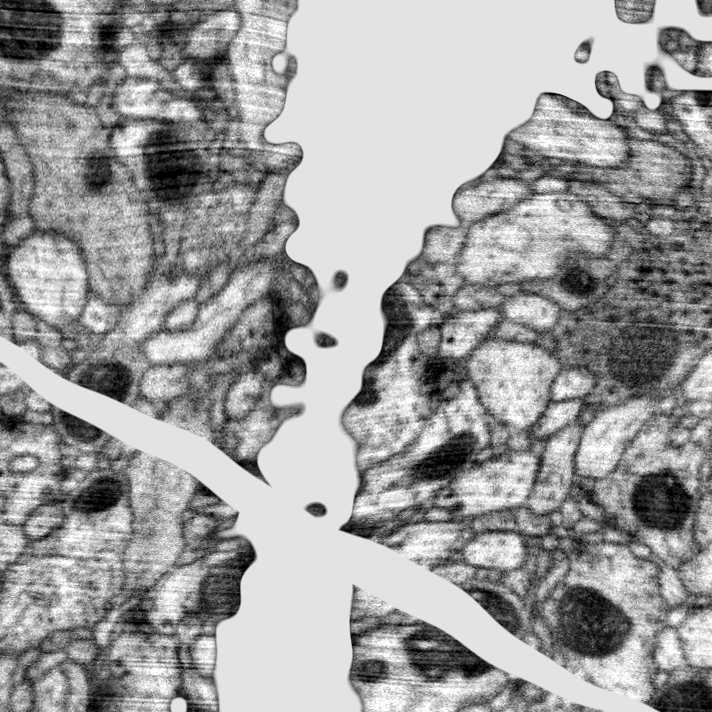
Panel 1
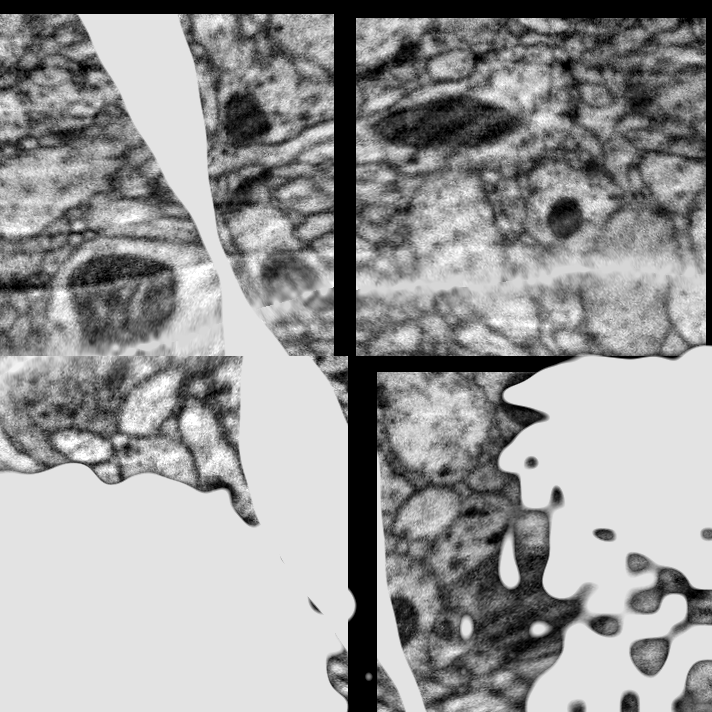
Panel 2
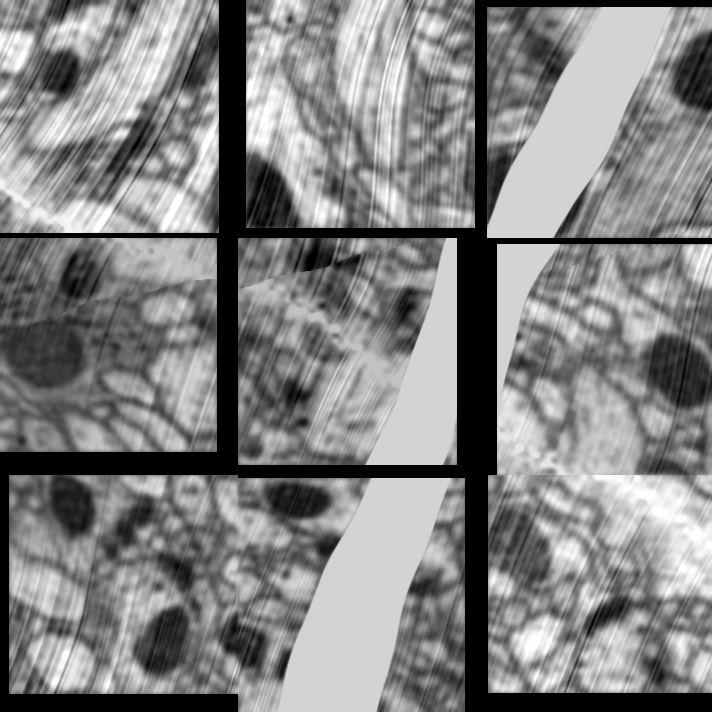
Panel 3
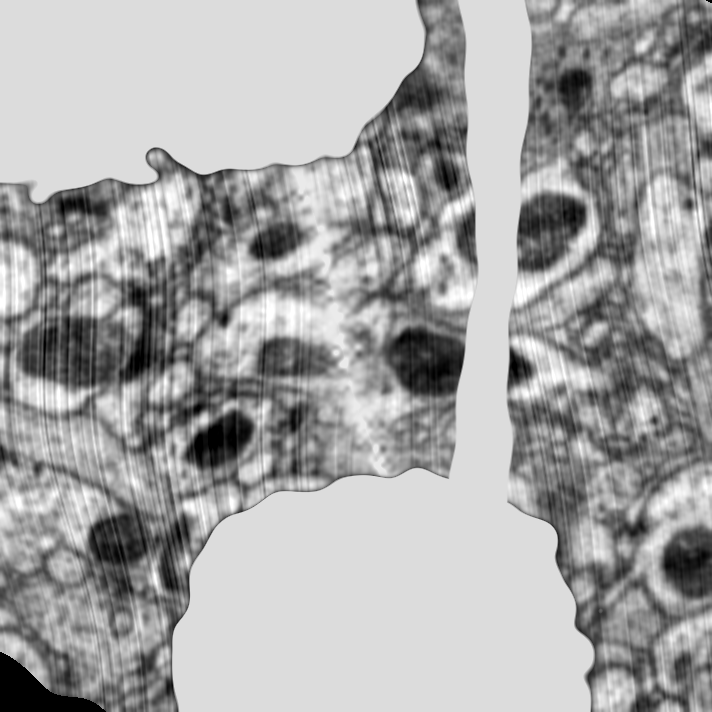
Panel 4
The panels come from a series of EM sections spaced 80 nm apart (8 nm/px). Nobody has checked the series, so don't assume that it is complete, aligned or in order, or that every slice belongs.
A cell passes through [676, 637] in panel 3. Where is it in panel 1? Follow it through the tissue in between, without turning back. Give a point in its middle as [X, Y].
[76, 706]

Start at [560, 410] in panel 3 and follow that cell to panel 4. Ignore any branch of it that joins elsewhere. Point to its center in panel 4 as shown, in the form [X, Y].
[251, 472]

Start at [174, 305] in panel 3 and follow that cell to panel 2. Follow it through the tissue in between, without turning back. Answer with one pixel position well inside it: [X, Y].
[145, 409]

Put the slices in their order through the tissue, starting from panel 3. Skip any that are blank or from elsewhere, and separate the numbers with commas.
3, 1, 4, 2

